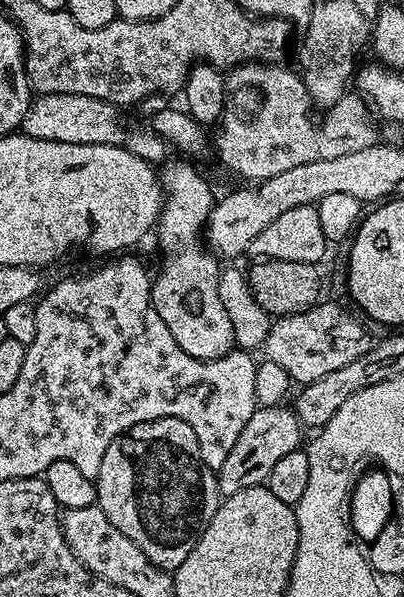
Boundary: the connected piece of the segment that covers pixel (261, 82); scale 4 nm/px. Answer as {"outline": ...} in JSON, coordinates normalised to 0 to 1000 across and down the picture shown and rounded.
{"outline":[[[696,106],[579,109],[557,129],[557,171],[532,216],[537,263],[616,307],[658,303],[720,280],[780,268],[866,260],[936,235],[916,171],[881,152],[856,152],[834,176],[802,184],[804,198],[782,209],[765,191],[770,171],[750,136],[728,117],[723,122],[700,111]]]}

